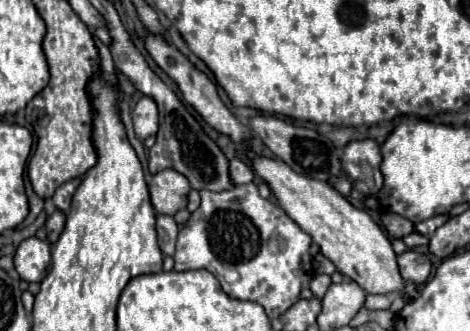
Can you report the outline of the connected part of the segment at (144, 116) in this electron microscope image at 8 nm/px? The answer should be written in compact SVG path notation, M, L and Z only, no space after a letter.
M143 96L137 106L133 108L133 126L135 132L141 140L145 140L147 136L155 136L157 134L157 104L153 98Z

